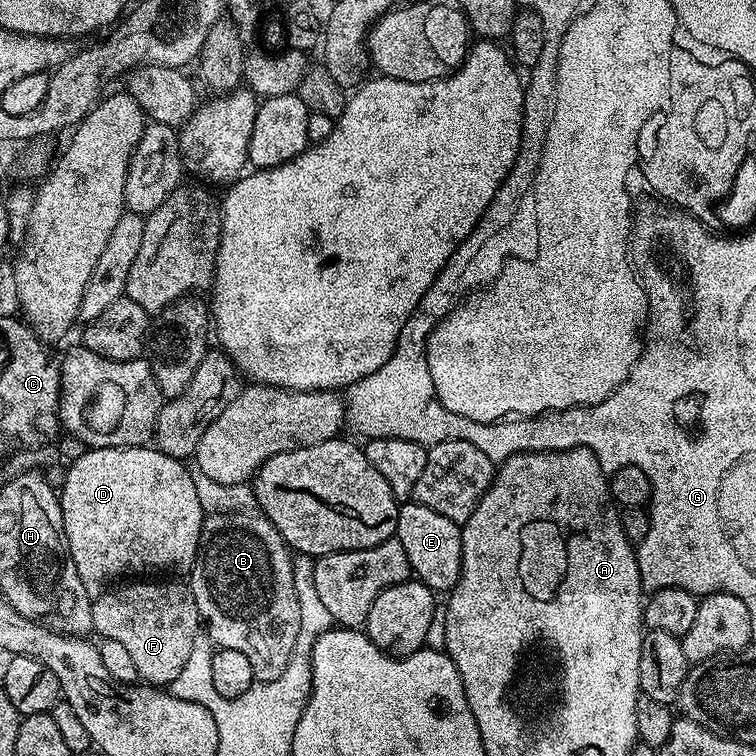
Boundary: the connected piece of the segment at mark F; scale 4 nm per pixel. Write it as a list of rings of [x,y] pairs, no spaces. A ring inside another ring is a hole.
[[[136,582],[117,583],[93,599],[92,626],[95,635],[98,634],[97,637],[110,642],[119,642],[130,654],[140,680],[145,685],[167,686],[170,682],[174,682],[174,678],[178,678],[178,674],[182,674],[182,666],[186,666],[190,650],[194,650],[194,638],[202,631],[202,621],[198,614],[198,606],[194,602],[194,594],[187,583],[132,583]]]

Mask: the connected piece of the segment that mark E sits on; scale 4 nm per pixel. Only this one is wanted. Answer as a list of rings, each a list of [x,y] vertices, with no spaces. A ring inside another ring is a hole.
[[[415,502],[400,504],[396,519],[395,540],[402,542],[402,550],[406,550],[406,558],[410,558],[412,576],[421,580],[427,588],[437,594],[451,592],[458,582],[462,570],[462,534],[461,525],[450,522],[450,518],[442,518],[430,506],[422,506]]]

